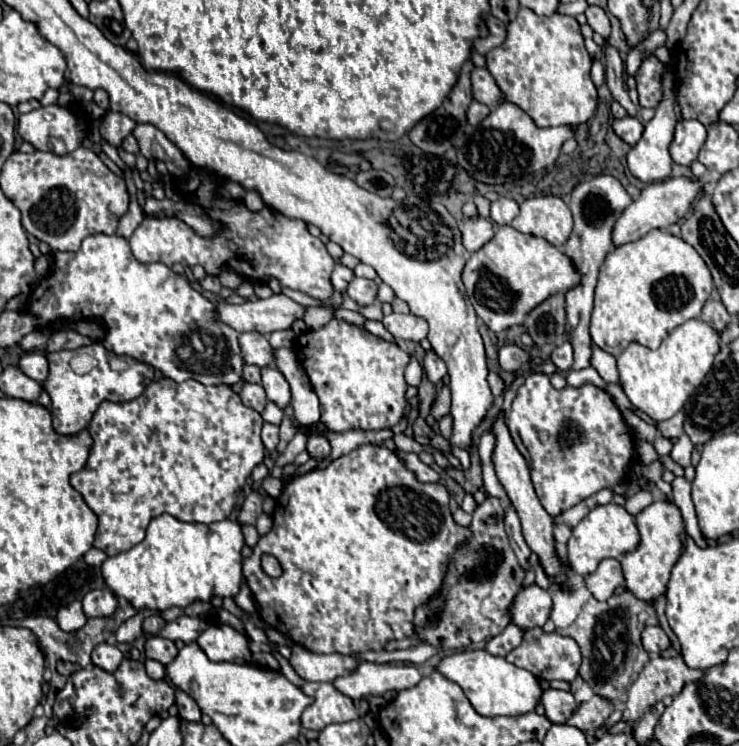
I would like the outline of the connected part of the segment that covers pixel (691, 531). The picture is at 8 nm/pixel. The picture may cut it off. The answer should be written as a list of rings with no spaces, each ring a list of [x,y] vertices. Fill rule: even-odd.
[[[675,478],[671,486],[673,486],[673,502],[681,510],[681,516],[683,516],[687,534],[697,542],[697,546],[701,546],[701,548],[707,546],[707,542],[703,540],[703,536],[699,532],[697,514],[695,514],[693,502],[691,502],[691,484],[685,478]]]

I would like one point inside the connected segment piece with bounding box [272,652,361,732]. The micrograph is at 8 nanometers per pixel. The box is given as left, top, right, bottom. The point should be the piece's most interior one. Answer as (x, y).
(330, 705)

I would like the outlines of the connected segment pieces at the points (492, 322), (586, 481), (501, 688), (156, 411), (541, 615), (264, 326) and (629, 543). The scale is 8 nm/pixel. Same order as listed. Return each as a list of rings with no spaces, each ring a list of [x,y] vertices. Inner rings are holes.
[[[501,226],[493,238],[471,254],[463,270],[463,282],[477,316],[493,332],[523,324],[525,316],[553,294],[567,294],[579,286],[581,274],[575,270],[565,252],[551,246],[547,240],[533,234],[517,232],[511,226]]]
[[[531,372],[517,390],[505,422],[511,436],[519,436],[529,452],[535,492],[551,516],[561,514],[603,488],[629,482],[627,472],[635,462],[635,438],[629,434],[629,426],[609,392],[593,384],[555,390],[547,374]],[[539,432],[547,432],[549,440],[541,442]]]
[[[465,650],[445,656],[439,662],[437,670],[463,688],[465,696],[481,716],[521,716],[533,712],[541,702],[543,690],[539,686],[539,680],[529,670],[517,668],[515,664],[509,664],[505,658],[491,656],[485,650]]]
[[[161,378],[151,382],[135,400],[101,402],[87,428],[93,438],[87,464],[71,476],[71,486],[99,518],[93,546],[107,556],[125,552],[143,540],[151,518],[161,514],[203,524],[229,518],[241,484],[245,484],[251,470],[263,462],[265,446],[261,442],[261,426],[261,414],[243,406],[237,392],[229,386],[203,386],[195,380],[177,384],[171,378]]]
[[[531,584],[519,590],[515,602],[511,602],[509,616],[511,622],[515,622],[515,626],[527,630],[527,628],[543,626],[551,614],[551,606],[553,606],[551,594],[539,588],[537,584]]]
[[[273,294],[267,300],[247,300],[243,304],[229,304],[217,300],[215,318],[237,332],[259,332],[269,336],[277,330],[287,330],[297,318],[303,318],[305,308],[283,294]]]
[[[611,502],[605,506],[593,508],[571,532],[567,542],[569,548],[569,562],[577,574],[589,576],[601,560],[605,558],[621,558],[627,552],[633,552],[639,546],[639,532],[635,526],[635,518],[619,504]]]

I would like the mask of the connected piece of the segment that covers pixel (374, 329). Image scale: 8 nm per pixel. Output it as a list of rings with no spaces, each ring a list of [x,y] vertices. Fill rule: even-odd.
[[[369,320],[363,328],[365,328],[365,330],[369,330],[371,334],[375,334],[375,336],[379,336],[379,338],[387,340],[387,342],[395,342],[393,334],[391,334],[391,332],[387,332],[387,330],[385,330],[385,326],[383,326],[381,322],[373,322],[373,320]]]

